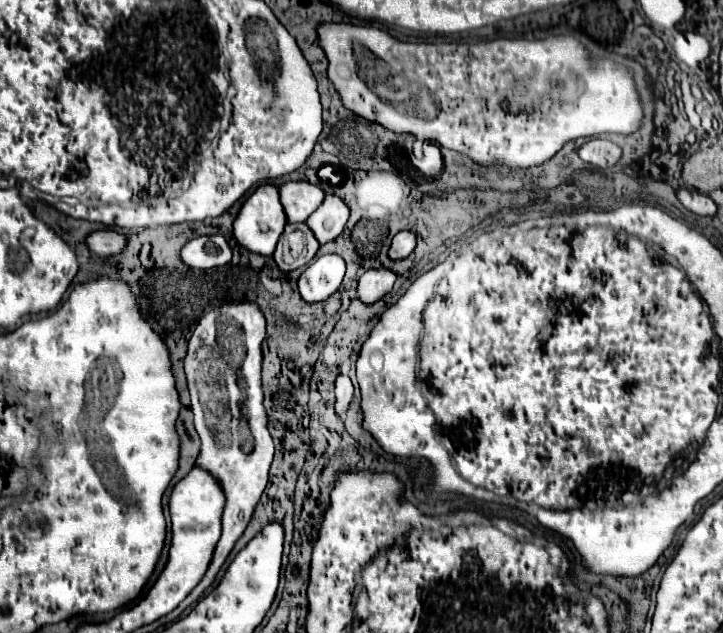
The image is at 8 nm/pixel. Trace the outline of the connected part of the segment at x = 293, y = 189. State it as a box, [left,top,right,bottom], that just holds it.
[278,182,324,224]

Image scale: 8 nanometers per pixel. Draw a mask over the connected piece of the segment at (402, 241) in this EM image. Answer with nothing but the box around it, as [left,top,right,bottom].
[388,232,416,260]

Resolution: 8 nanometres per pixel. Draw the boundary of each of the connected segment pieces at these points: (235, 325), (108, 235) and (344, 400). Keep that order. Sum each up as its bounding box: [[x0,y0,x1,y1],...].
[[176,302,274,614],[86,230,126,256],[336,374,354,418]]

